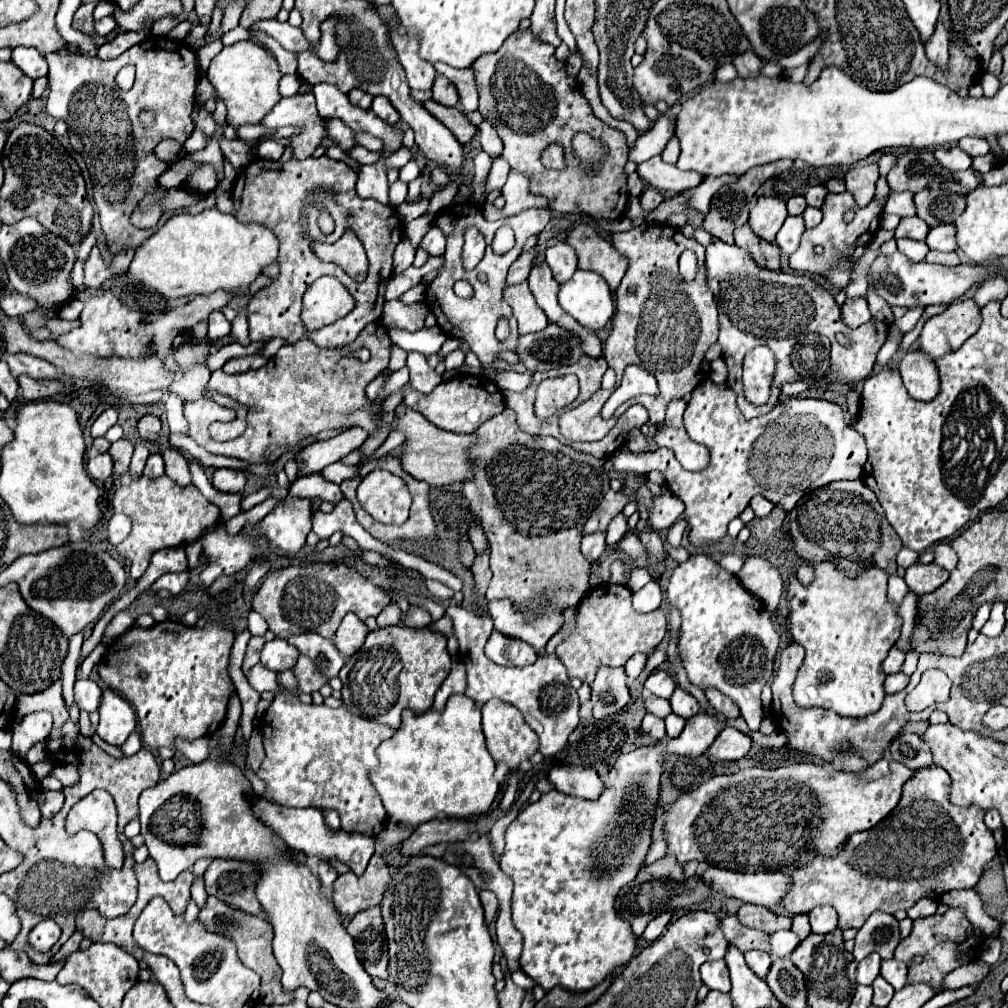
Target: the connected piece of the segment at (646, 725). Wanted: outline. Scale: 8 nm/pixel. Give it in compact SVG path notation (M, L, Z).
M646 714L642 720L642 730L646 734L650 734L654 740L664 740L666 738L666 730L664 730L664 720L654 716L654 714Z

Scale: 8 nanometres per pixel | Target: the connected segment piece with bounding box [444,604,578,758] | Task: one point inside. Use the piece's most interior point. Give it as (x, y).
(542, 691)

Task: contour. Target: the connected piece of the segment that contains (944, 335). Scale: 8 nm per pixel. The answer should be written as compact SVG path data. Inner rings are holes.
M974 298L952 302L942 314L932 316L918 338L920 350L930 358L940 358L946 352L958 350L982 324L980 306Z

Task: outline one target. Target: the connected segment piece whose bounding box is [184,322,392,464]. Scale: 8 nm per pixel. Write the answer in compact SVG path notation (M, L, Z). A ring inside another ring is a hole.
M368 324L366 326L366 334L360 334L350 346L342 348L342 350L328 350L328 348L318 348L312 340L298 340L294 344L284 344L276 356L272 356L266 366L262 366L260 370L250 370L244 374L224 374L222 370L212 372L210 382L208 382L208 390L210 392L220 392L230 396L234 402L242 404L248 408L248 426L246 432L236 438L236 440L228 440L228 442L216 442L210 438L208 426L212 422L230 422L236 418L236 412L232 408L224 408L218 406L212 398L202 396L196 402L184 402L184 418L188 420L188 436L192 440L196 440L198 446L206 448L210 454L222 454L222 456L232 456L232 458L240 458L246 462L274 462L278 460L284 452L294 452L300 442L304 440L316 440L316 436L322 430L350 430L350 428L364 428L368 432L368 436L372 436L378 430L378 420L382 416L382 402L376 400L368 400L366 398L366 386L388 366L390 360L390 350L392 350L392 340L386 332L384 326L378 324ZM360 348L368 348L372 352L370 360L366 364L358 362L354 352Z

